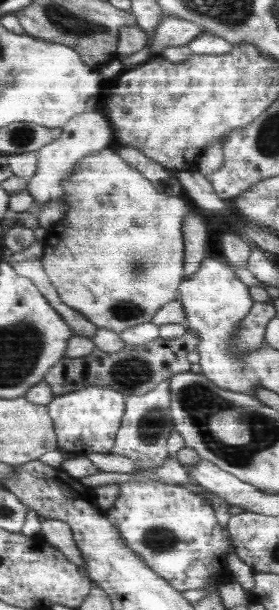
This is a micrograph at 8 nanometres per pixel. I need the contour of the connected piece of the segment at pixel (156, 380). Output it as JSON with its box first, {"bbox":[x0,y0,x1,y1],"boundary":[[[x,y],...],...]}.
{"bbox":[45,327,202,399],"boundary":[[[188,327],[186,334],[178,339],[160,336],[144,345],[126,344],[124,352],[110,353],[98,348],[87,357],[66,357],[50,371],[45,380],[52,385],[56,396],[66,396],[90,387],[120,390],[127,399],[136,395],[144,396],[156,390],[163,381],[177,374],[191,372],[193,363],[189,359],[190,353],[199,351],[201,343],[202,336]]]}

